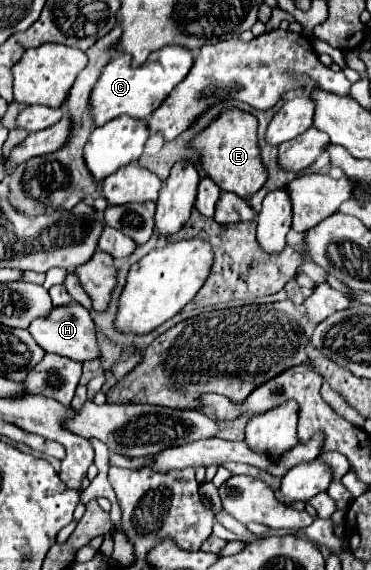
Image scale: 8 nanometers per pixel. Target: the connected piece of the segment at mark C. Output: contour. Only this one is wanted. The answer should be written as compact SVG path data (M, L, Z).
M175 45L151 53L149 59L137 69L131 67L131 57L127 57L125 53L115 55L115 59L103 69L91 93L93 123L99 127L119 115L129 115L133 119L147 119L161 105L161 101L173 91L173 87L187 77L191 67L193 67L193 53L189 49Z

